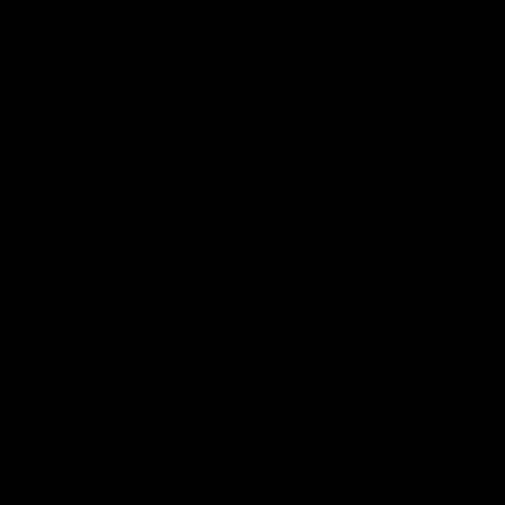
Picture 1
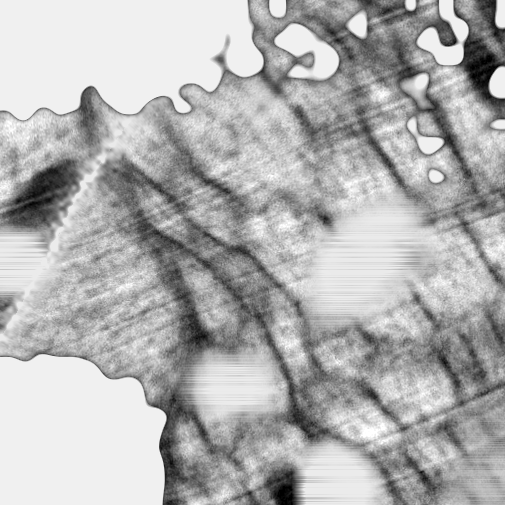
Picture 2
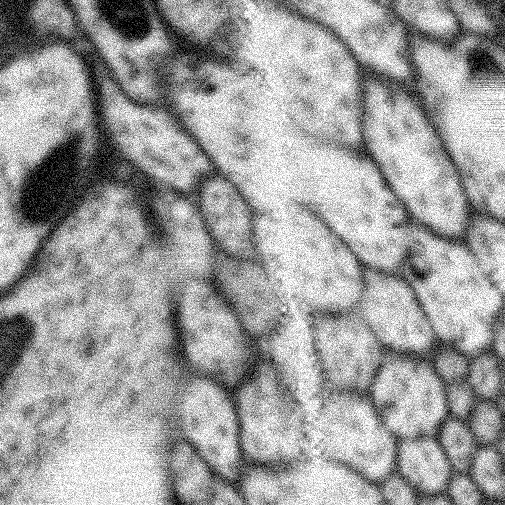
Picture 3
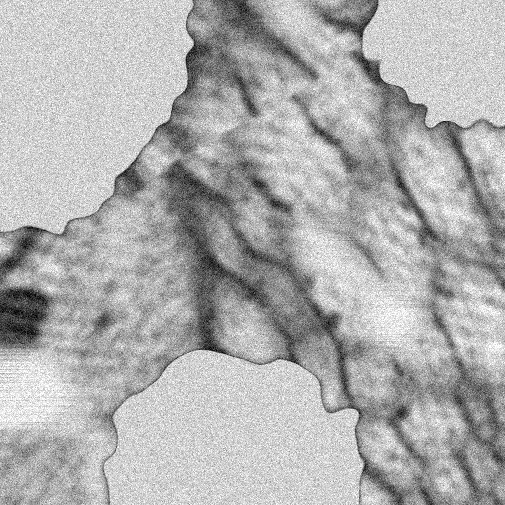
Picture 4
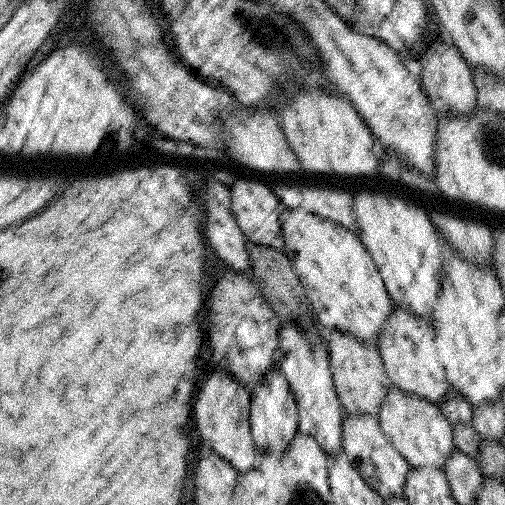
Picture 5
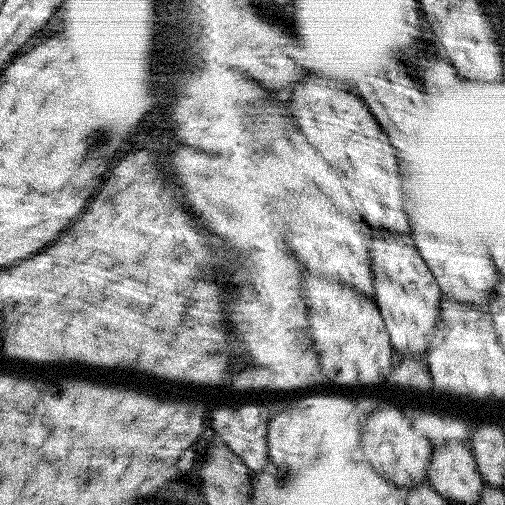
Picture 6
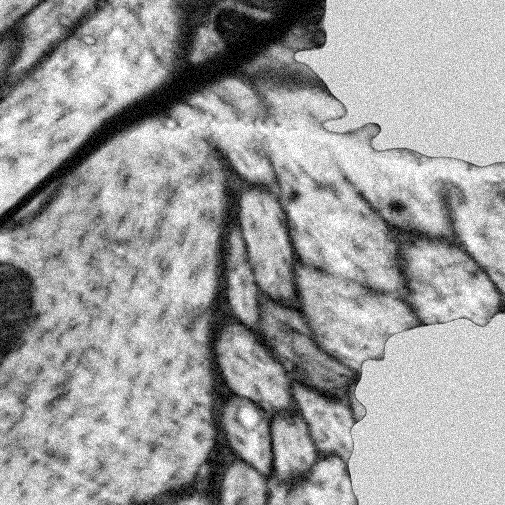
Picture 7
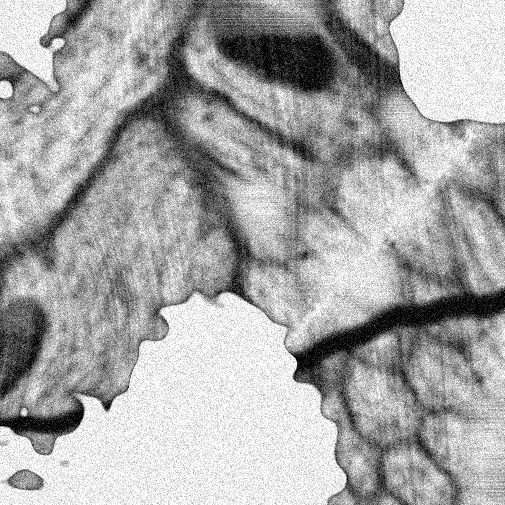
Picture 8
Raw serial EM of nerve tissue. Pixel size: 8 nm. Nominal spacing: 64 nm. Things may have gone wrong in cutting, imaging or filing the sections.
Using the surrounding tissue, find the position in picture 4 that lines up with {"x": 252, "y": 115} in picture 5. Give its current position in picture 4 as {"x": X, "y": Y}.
{"x": 225, "y": 96}

